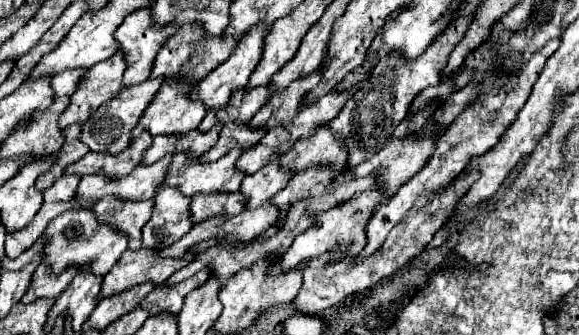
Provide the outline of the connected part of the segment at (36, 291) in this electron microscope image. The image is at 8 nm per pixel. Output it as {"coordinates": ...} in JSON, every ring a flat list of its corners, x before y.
{"coordinates":[[41,264,35,270,35,274,31,278,31,286,21,302,31,304,39,298,53,298,55,300,59,296,59,292,63,292,67,288,67,284,71,284,71,280,75,278,75,272,77,272,77,268,69,268,67,272,63,272,59,276,51,276,49,268,45,264]]}

